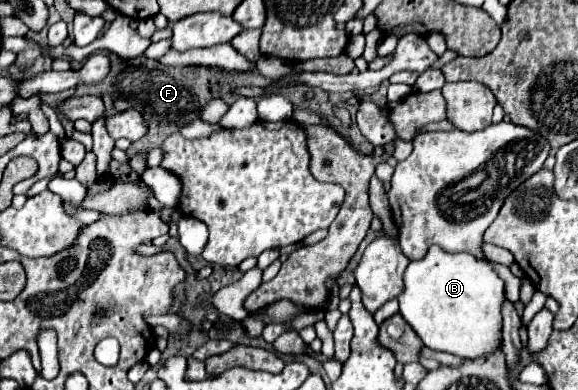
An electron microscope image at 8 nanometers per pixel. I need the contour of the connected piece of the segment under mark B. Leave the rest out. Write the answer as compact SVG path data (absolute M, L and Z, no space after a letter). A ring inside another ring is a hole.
M431 247L419 261L411 261L405 271L405 291L399 295L401 315L421 337L423 345L451 353L459 359L479 359L495 353L501 345L501 307L505 283L497 277L487 259L471 253L447 253Z

